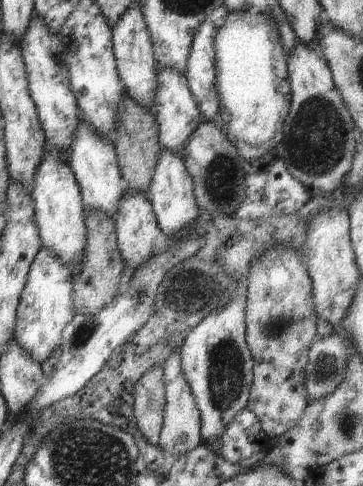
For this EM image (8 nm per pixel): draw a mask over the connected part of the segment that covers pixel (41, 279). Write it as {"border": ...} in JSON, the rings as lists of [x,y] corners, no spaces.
{"border":[[[43,247],[32,263],[24,293],[20,299],[16,340],[19,345],[39,363],[47,361],[64,339],[64,329],[73,319],[69,266]]]}

